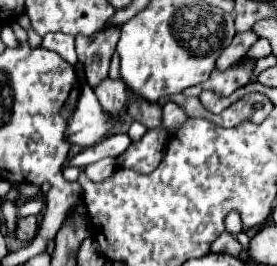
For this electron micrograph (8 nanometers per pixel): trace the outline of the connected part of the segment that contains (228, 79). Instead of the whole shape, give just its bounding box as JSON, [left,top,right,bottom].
[184,61,254,97]

